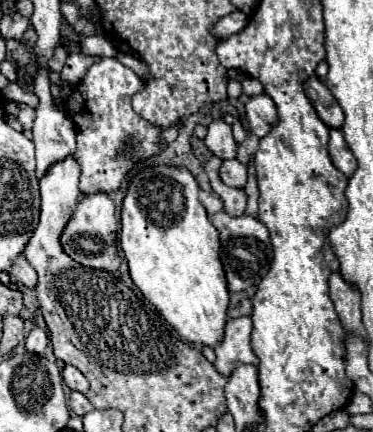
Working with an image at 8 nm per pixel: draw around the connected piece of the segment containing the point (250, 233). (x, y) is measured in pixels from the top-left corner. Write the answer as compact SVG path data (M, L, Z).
M218 212L218 214L210 216L210 220L216 226L216 230L220 232L220 244L222 244L220 258L222 258L222 266L226 270L228 288L232 292L240 292L252 284L258 284L266 276L270 262L272 262L272 244L270 244L268 228L258 218L252 218L248 214L230 216L226 212Z

